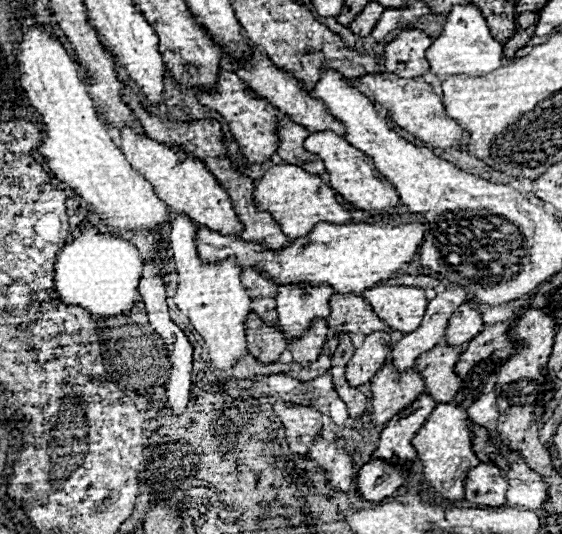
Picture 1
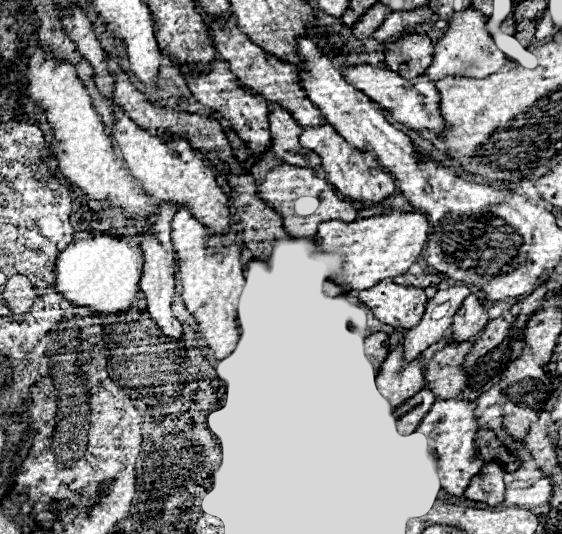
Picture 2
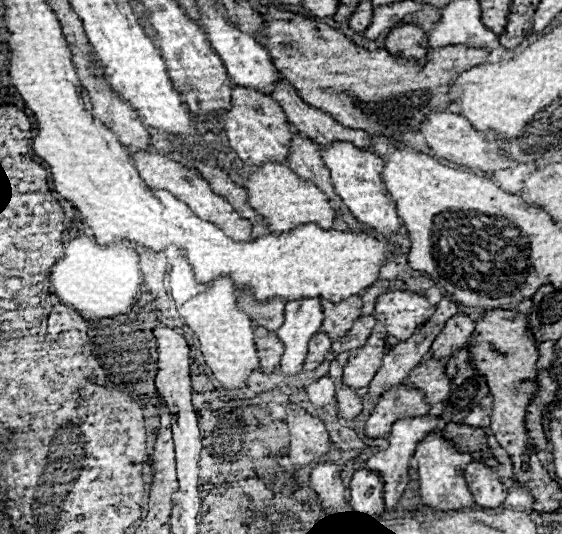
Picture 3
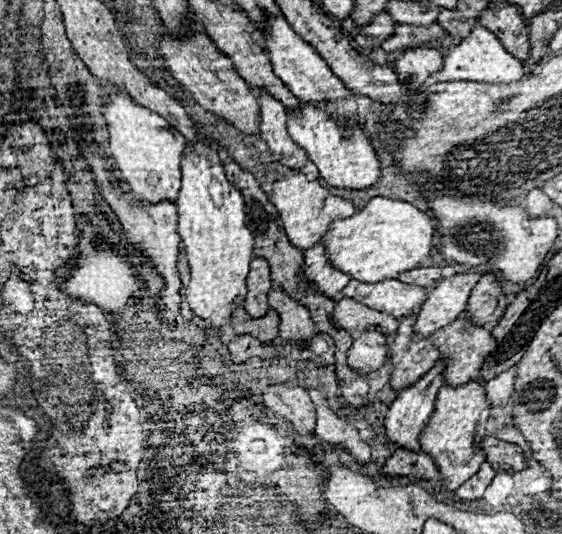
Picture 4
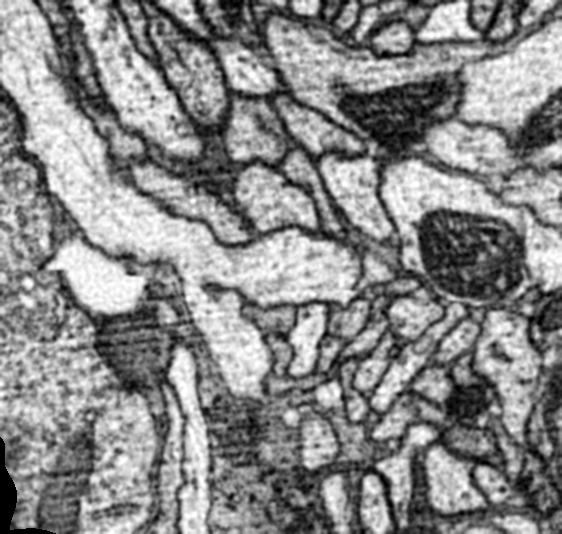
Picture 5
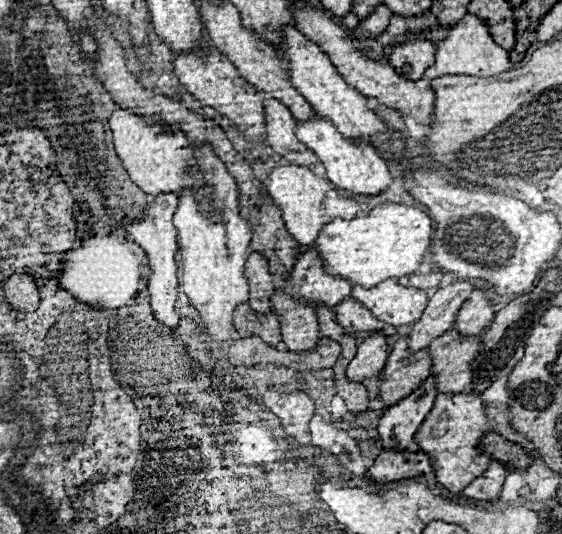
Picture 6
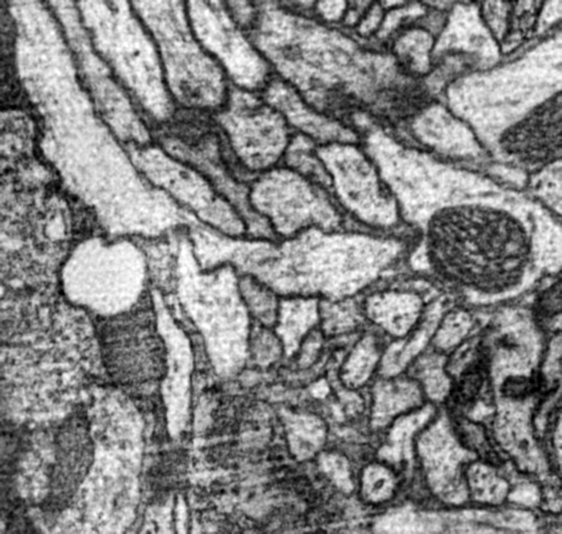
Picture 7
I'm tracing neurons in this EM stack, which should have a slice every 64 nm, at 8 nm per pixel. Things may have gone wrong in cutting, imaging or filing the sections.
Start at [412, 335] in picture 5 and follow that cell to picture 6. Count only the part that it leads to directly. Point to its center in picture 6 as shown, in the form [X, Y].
[391, 303]

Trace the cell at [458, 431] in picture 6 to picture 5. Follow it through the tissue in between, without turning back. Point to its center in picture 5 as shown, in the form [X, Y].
[451, 492]

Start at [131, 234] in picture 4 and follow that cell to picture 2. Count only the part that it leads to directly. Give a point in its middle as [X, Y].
[157, 284]

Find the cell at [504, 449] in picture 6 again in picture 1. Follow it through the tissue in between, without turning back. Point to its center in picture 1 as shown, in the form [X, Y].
[486, 452]

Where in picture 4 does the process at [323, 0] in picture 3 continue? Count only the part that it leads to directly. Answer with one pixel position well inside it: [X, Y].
[339, 4]

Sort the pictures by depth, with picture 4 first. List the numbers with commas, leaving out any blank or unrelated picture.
4, 6, 2, 1, 7, 3, 5

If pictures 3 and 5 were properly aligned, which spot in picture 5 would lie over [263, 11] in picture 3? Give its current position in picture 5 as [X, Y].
[253, 11]

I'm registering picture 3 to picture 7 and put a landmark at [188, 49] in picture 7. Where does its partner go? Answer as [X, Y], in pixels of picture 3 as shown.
[188, 39]

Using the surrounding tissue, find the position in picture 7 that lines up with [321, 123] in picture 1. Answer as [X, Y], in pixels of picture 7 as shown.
[325, 128]

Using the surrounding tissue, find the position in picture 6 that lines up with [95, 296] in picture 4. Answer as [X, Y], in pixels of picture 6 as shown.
[99, 290]

